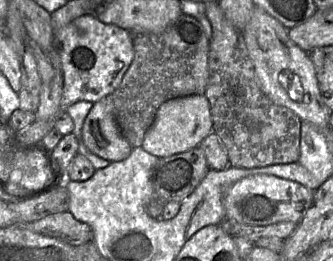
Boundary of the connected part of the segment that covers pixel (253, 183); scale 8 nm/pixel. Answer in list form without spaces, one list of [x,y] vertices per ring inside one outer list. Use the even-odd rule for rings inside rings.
[[[274,175],[245,177],[227,188],[223,196],[225,217],[241,224],[267,226],[283,221],[299,223],[314,204],[314,190]]]

